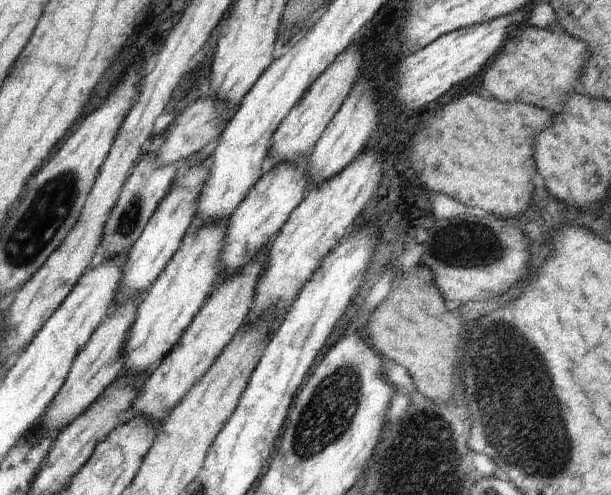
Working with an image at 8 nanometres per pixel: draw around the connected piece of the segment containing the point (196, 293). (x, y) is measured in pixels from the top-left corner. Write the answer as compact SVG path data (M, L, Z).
M230 218L210 224L194 225L187 232L180 250L155 280L138 308L134 326L126 342L126 368L123 374L128 376L128 372L151 373L181 342L184 332L202 310L217 280L221 278L222 271L225 270L222 256L225 255L226 232L229 228Z

